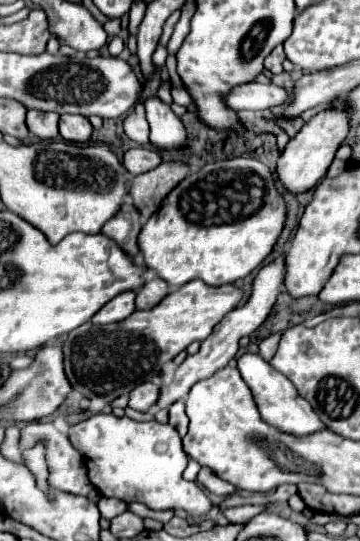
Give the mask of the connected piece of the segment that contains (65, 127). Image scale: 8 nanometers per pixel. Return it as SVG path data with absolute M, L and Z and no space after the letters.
M62 115L60 117L60 135L66 141L88 141L92 135L92 125L82 115Z

